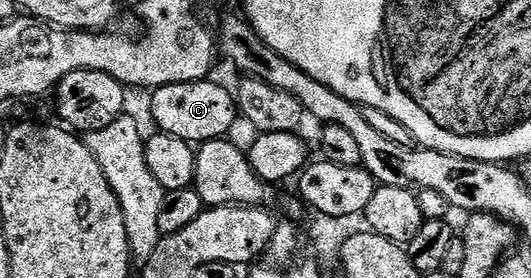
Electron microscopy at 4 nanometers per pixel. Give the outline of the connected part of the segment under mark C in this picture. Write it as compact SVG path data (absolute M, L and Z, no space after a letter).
M215 79L199 80L198 82L186 82L185 84L171 84L155 89L152 96L152 120L159 131L166 134L174 134L174 138L182 138L188 144L199 146L207 140L218 140L229 135L228 131L238 121L238 105L236 97L228 92L220 84L215 84Z

